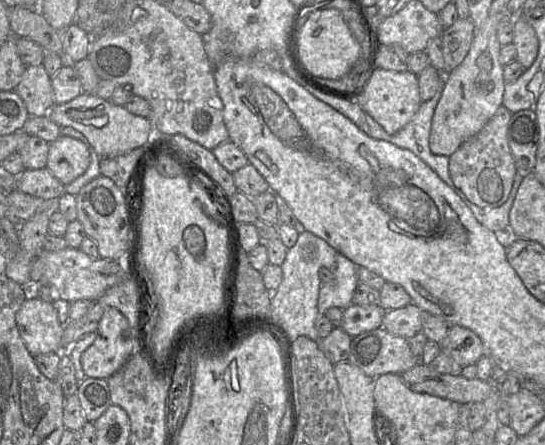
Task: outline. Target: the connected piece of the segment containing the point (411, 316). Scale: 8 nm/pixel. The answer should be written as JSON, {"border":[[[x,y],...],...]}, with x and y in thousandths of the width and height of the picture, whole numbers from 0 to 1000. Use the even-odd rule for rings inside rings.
{"border":[[[752,681],[743,690],[706,701],[701,733],[721,753],[754,760],[772,746],[778,701],[765,685]]]}

